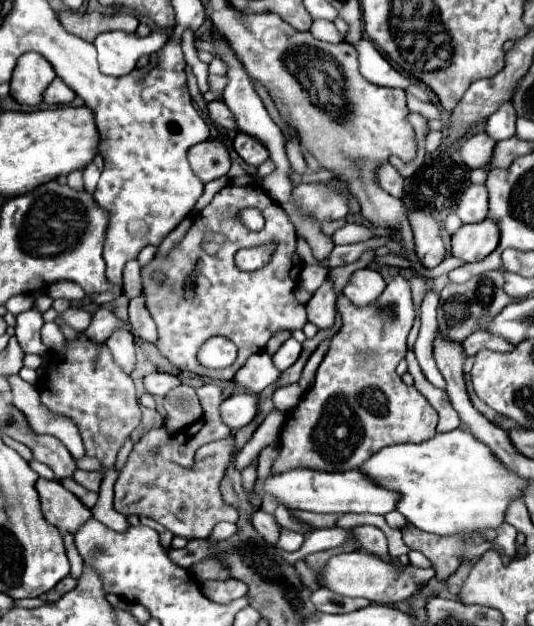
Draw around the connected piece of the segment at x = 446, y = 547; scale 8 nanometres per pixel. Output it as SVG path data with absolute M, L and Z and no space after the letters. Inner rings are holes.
M407 525L403 529L403 541L409 549L421 551L427 559L431 559L437 579L445 581L459 565L461 565L461 551L463 551L463 539L467 535L451 535L451 537L437 537L425 531L417 531L417 527Z

